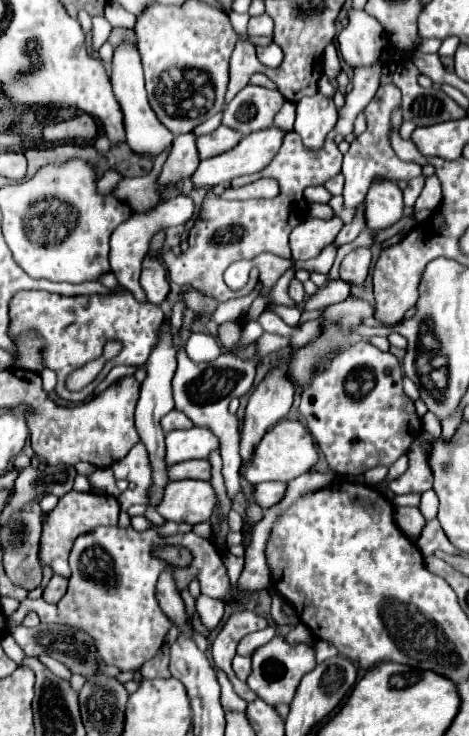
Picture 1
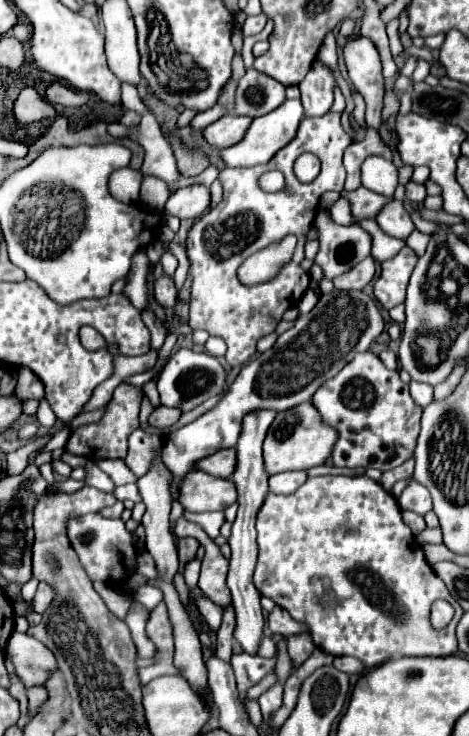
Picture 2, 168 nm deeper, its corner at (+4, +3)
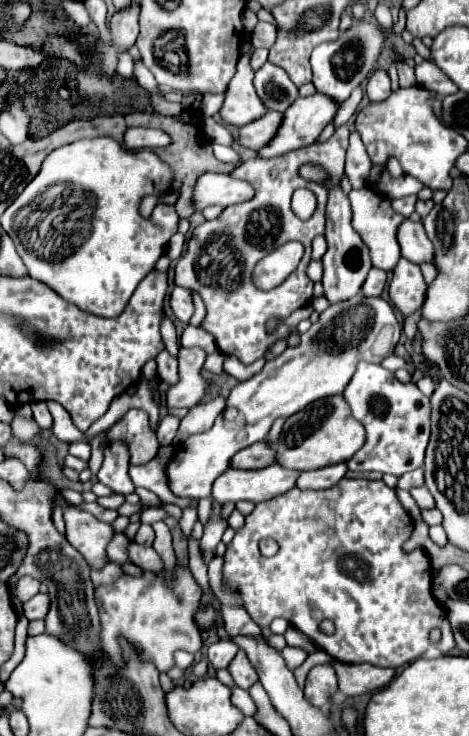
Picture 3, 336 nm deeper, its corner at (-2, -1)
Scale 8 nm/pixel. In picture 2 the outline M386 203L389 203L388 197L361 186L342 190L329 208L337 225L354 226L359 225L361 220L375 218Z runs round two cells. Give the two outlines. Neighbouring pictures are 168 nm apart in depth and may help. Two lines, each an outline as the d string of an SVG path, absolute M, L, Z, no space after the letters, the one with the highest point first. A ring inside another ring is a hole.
M363 186L353 190L342 190L338 196L349 200L350 212L353 216L351 226L359 225L361 220L375 218L382 207L389 203L389 198L385 195L375 193Z
M338 196L338 199L336 199L329 208L330 211L332 211L333 221L336 222L337 225L349 226L353 223L349 200Z

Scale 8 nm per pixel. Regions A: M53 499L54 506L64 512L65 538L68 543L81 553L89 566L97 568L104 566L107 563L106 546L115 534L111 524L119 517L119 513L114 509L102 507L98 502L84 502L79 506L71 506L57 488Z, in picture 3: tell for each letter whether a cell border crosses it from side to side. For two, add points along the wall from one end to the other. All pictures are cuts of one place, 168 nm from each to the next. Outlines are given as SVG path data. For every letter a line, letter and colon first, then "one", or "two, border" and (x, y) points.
A: two, border (78, 507), (90, 511), (100, 520), (110, 524)

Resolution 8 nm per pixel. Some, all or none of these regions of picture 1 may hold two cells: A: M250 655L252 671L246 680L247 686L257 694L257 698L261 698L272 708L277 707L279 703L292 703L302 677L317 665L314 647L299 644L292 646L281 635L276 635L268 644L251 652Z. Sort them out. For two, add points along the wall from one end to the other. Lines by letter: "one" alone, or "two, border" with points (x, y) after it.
A: one

